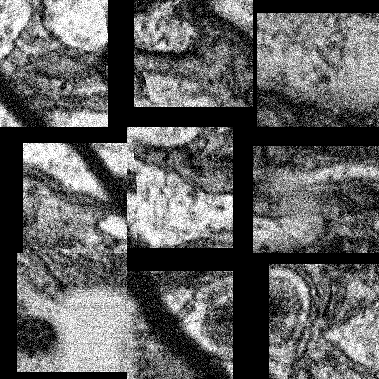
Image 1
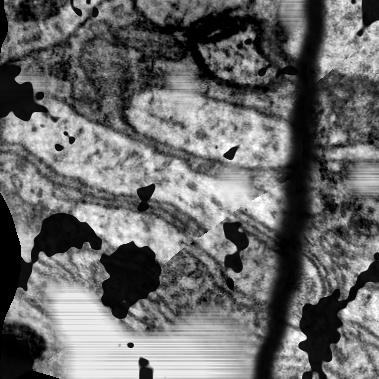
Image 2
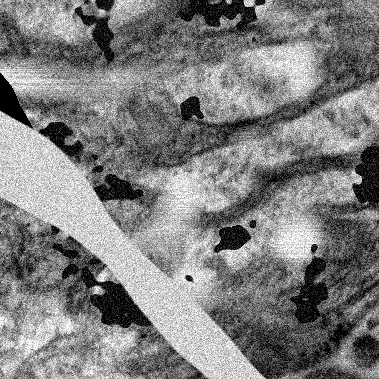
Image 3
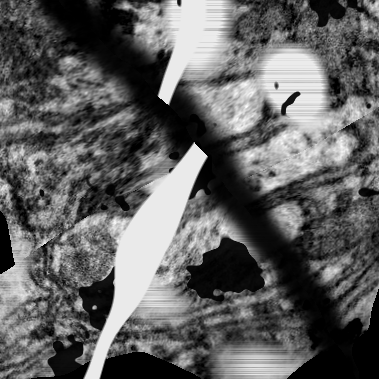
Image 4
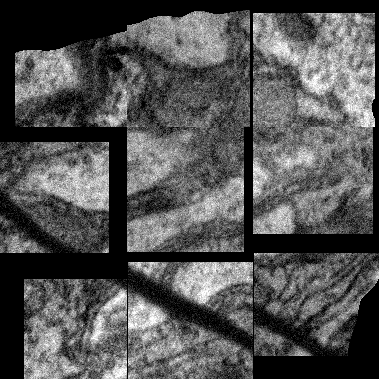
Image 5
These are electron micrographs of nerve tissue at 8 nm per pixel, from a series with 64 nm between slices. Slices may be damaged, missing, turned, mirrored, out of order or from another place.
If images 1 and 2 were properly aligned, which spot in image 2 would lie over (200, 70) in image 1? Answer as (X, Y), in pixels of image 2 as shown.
(261, 105)

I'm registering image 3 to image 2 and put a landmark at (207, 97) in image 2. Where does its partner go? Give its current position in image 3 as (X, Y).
(268, 45)

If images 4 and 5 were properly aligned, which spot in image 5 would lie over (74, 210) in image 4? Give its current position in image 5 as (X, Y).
(71, 308)

